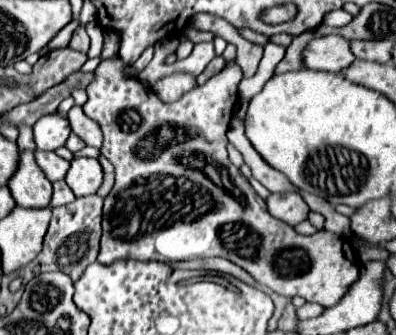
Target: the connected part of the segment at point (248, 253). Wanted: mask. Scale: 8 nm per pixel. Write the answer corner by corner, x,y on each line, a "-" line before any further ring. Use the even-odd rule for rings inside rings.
118,58
102,60
94,72
94,80
86,88
88,102
82,106
84,114
100,124
104,132
104,144
100,152
112,162
116,174
116,184
104,198
98,262
112,264
120,258
180,262
220,256
244,268
256,282
282,296
302,296
308,302
316,302
324,308
336,306
360,276
360,260
352,244
326,230
320,230
312,236
302,236
296,234
292,226
272,218
264,208
264,200
228,160
226,130
236,104
242,70
234,62
228,62
222,72
212,76
204,86
196,86
180,100
164,104
138,78
124,76
124,68
124,62
-
208,162
218,164
218,168
222,168
228,178
212,178
206,172

